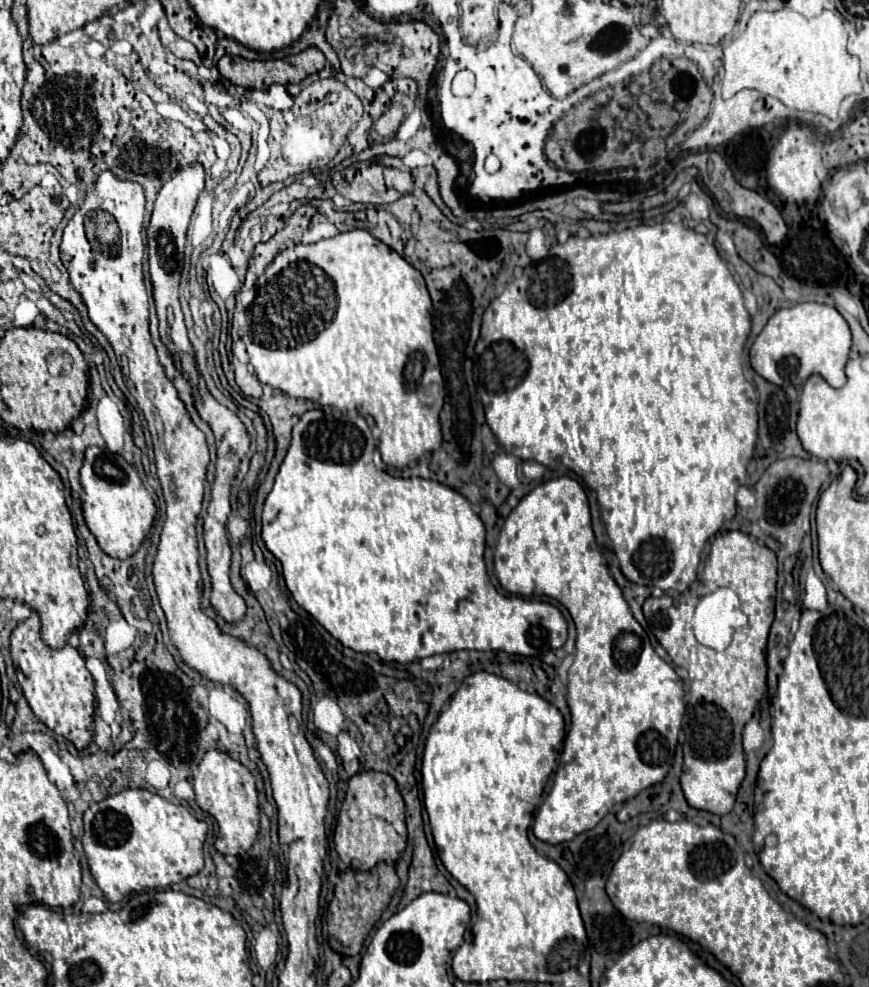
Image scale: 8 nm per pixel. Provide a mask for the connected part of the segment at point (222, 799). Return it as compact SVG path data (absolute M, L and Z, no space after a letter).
M211 749L205 753L203 761L197 767L197 775L193 777L193 789L197 805L203 811L211 813L219 823L221 839L215 841L215 849L223 855L245 853L255 843L259 833L259 805L257 805L255 777L227 753Z

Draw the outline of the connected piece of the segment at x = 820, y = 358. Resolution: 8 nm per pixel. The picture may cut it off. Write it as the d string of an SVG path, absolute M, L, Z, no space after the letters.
M799 303L789 309L779 309L767 321L763 331L751 345L751 367L769 383L781 385L779 361L793 355L799 361L797 377L803 381L809 375L821 375L831 387L845 385L845 363L851 349L851 331L847 321L835 307L823 303Z

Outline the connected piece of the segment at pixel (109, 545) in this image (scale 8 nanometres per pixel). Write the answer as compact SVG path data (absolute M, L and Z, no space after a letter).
M87 447L81 467L81 509L87 527L99 541L99 547L117 559L127 559L143 543L147 531L155 519L155 503L143 487L135 467L127 463L119 453L111 453L101 447Z

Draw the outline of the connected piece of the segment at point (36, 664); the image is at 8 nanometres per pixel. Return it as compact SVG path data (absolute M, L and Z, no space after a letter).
M31 611L31 617L19 623L11 633L11 657L19 671L29 681L31 691L23 691L35 717L43 721L51 731L69 739L77 749L85 749L93 739L93 701L95 685L85 667L83 655L69 643L61 649L51 649L39 635L39 615Z

